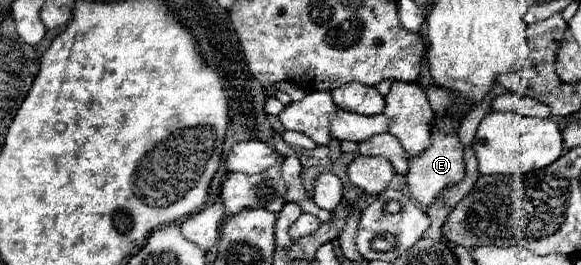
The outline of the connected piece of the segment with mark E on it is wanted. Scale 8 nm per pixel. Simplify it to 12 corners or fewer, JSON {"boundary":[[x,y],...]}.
{"boundary":[[432,133],[410,161],[406,185],[430,207],[440,191],[464,179],[456,133]]}

